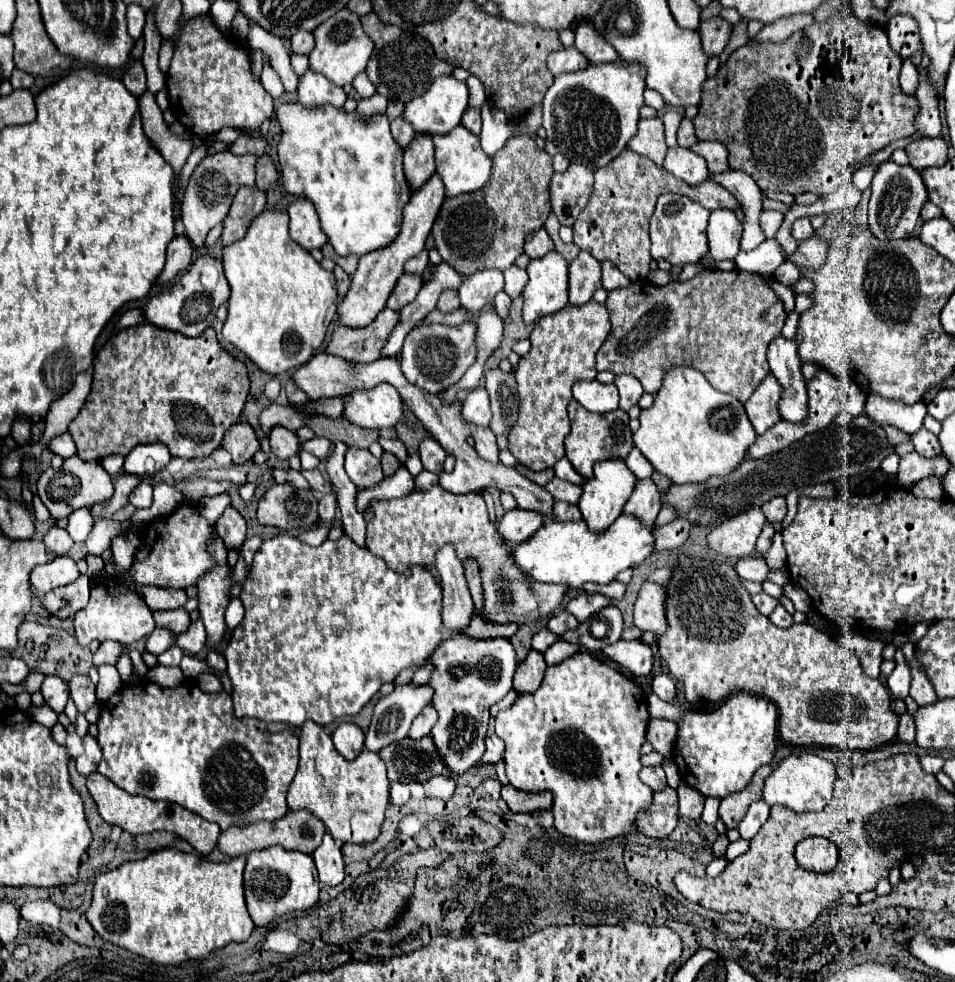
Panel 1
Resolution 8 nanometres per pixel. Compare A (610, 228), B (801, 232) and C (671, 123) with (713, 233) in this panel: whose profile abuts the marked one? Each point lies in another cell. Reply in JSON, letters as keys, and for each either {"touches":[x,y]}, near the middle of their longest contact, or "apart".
{"A":{"touches":[723,208]},"B":"apart","C":"apart"}

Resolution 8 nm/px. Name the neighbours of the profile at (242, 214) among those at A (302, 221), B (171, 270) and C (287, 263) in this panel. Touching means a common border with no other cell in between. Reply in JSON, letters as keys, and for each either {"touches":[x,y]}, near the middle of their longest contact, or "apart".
{"A":"apart","B":"apart","C":{"touches":[246,231]}}

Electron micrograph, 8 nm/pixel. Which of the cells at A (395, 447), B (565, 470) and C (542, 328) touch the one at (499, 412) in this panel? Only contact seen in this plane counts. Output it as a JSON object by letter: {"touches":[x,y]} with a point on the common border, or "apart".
{"A":"apart","B":"apart","C":{"touches":[518,404]}}

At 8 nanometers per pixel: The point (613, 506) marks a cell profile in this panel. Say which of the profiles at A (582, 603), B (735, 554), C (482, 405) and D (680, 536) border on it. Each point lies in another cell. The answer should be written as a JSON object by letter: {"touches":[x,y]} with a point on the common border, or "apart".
{"A":"apart","B":"apart","C":"apart","D":"apart"}

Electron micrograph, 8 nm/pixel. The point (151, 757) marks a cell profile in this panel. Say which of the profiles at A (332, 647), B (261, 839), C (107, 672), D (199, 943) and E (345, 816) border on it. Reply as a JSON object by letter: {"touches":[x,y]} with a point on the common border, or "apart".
{"A":{"touches":[241,717]},"B":{"touches":[256,822]},"C":{"touches":[113,694]},"D":"apart","E":{"touches":[294,775]}}

